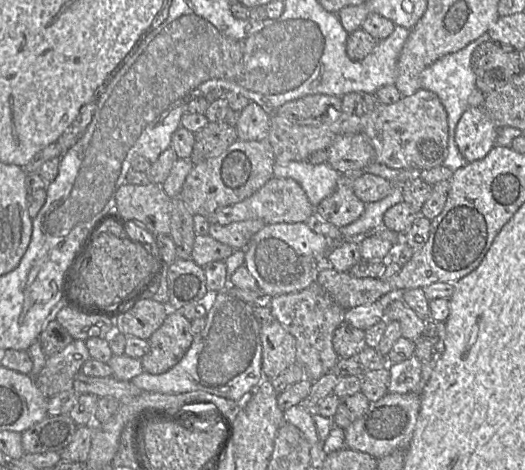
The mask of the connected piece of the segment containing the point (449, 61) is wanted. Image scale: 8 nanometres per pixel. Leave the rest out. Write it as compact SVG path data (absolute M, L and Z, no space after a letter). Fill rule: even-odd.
M487 33L483 34L475 41L469 43L463 49L441 57L433 64L428 66L420 75L421 89L429 90L435 93L440 99L447 113L449 127L448 154L442 166L449 168L452 172L466 166L468 163L459 152L458 147L455 143L455 129L461 116L469 108L469 96L475 89L477 89L475 75L471 68L471 55L479 45L488 40L489 35Z

